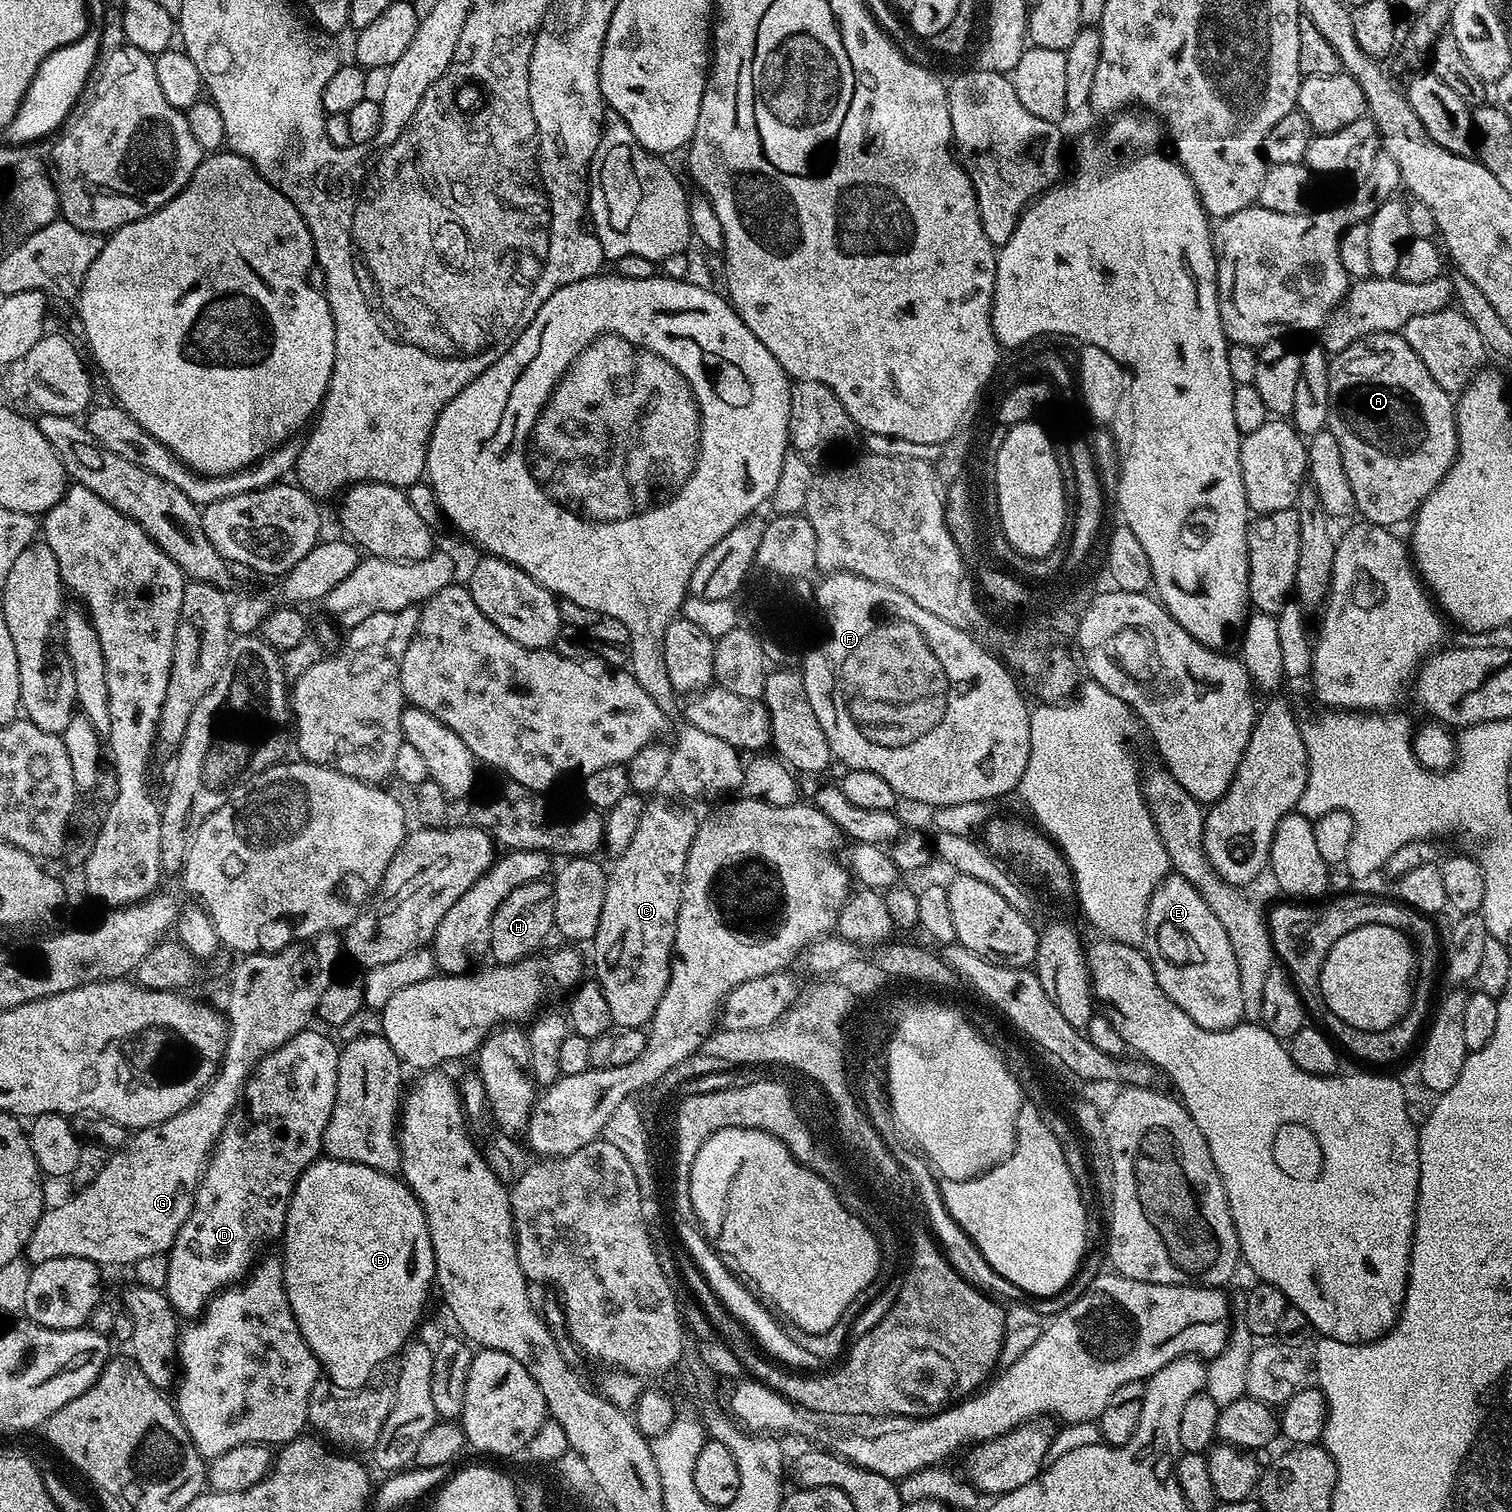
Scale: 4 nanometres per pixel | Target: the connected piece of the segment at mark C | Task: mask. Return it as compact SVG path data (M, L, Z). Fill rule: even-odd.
M649 799L642 810L638 830L630 846L620 856L615 857L613 868L607 869L608 885L606 899L602 901L602 918L598 918L598 930L592 935L592 960L596 963L594 979L606 994L610 1006L613 1025L617 1029L643 1029L652 1023L652 1015L658 1010L658 1002L666 994L666 986L672 973L672 947L676 937L678 906L682 902L682 886L686 858L694 842L698 827L698 816L688 808L667 804L664 800Z

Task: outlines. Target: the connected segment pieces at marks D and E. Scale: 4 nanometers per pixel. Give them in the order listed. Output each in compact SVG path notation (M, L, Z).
M305 1030L299 1032L294 1038L290 1038L290 1042L278 1046L278 1050L271 1052L271 1054L268 1055L265 1060L262 1060L260 1065L252 1071L251 1078L244 1086L242 1110L237 1111L235 1115L233 1115L232 1119L228 1121L227 1126L222 1130L222 1134L216 1139L216 1146L212 1149L212 1155L208 1157L208 1165L204 1167L204 1176L200 1179L200 1185L196 1191L192 1212L186 1218L182 1230L178 1230L178 1234L172 1243L172 1249L166 1254L170 1262L170 1274L166 1277L164 1292L167 1295L168 1301L172 1304L172 1309L176 1311L177 1317L199 1317L201 1313L203 1313L205 1306L208 1305L209 1300L211 1300L216 1293L224 1291L225 1288L233 1284L240 1283L240 1281L252 1271L254 1265L257 1263L258 1257L261 1255L260 1248L266 1247L271 1240L279 1241L281 1237L283 1237L284 1223L286 1222L288 1207L290 1206L292 1191L298 1182L298 1178L321 1155L324 1147L324 1131L330 1122L330 1114L334 1110L334 1098L336 1097L340 1048L335 1039L332 1041L331 1038L327 1036L327 1034L329 1035L327 1031L324 1031L325 1033L312 1031L313 1030Z
M1169 874L1154 890L1146 914L1146 934L1142 948L1152 964L1158 986L1198 1026L1202 1026L1202 1030L1230 1030L1244 1020L1242 982L1238 982L1238 962L1234 958L1234 950L1230 950L1230 938L1226 938L1222 922L1214 918L1202 894L1198 894L1198 890L1194 890L1186 878Z

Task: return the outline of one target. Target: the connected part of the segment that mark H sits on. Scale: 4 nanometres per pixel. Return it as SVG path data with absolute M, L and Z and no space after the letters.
M547 879L535 880L529 884L518 886L518 890L510 890L510 898L498 906L490 926L490 956L497 965L516 964L519 960L527 960L532 952L548 935L554 932L554 898L552 884Z

